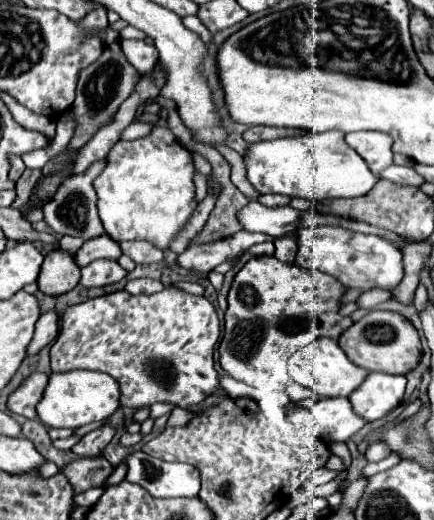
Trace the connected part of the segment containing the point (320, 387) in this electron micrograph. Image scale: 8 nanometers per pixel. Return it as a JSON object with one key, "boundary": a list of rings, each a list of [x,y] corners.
{"boundary":[[[320,337],[296,351],[288,359],[288,373],[296,383],[312,389],[318,397],[348,397],[368,375],[368,371],[352,365],[352,361],[348,361],[346,353],[338,347],[338,343],[328,337]]]}

